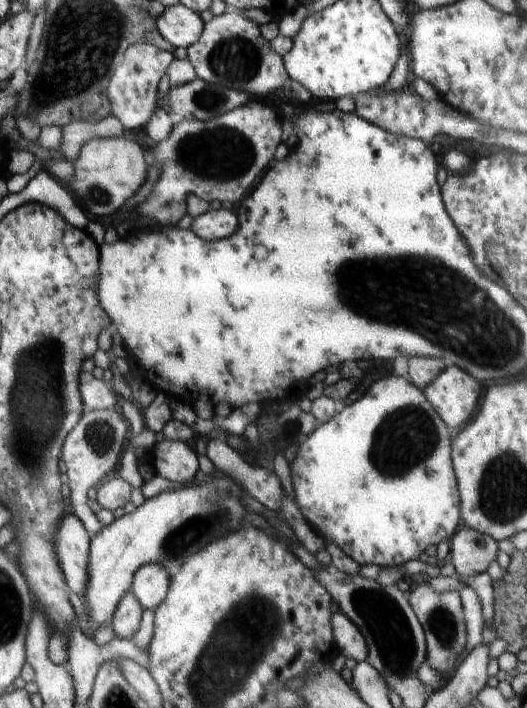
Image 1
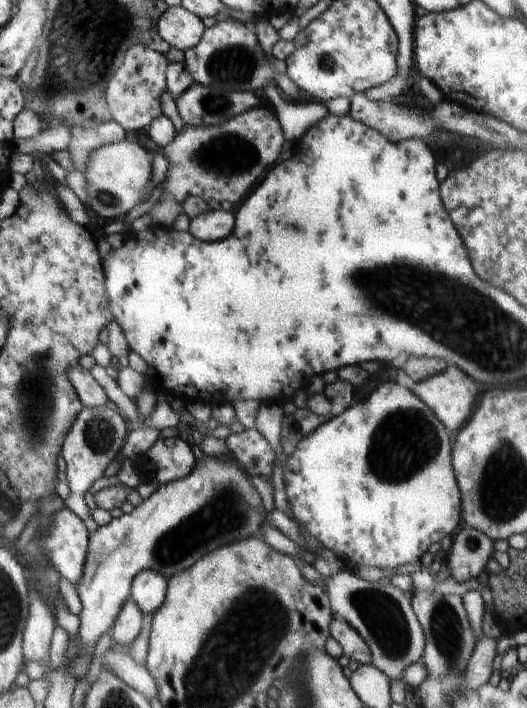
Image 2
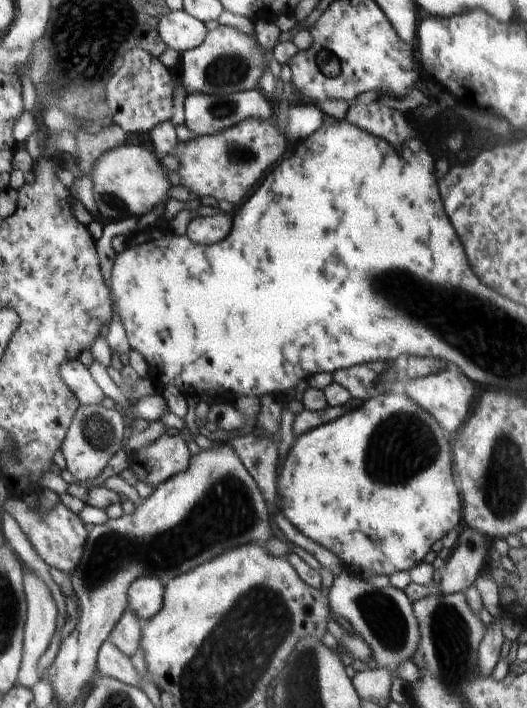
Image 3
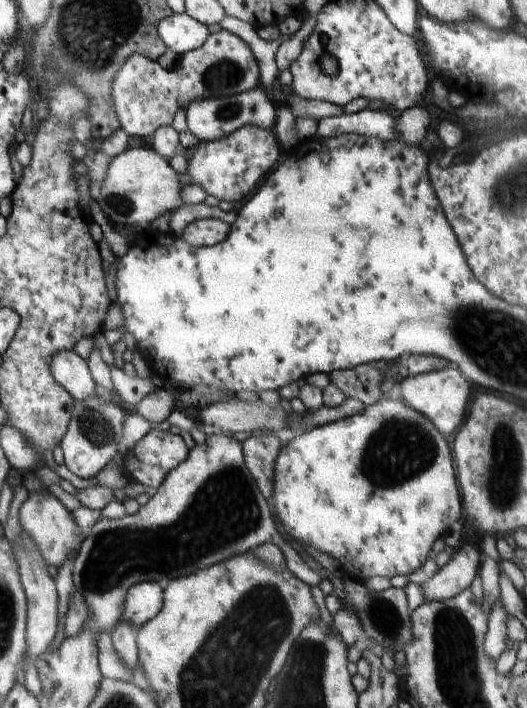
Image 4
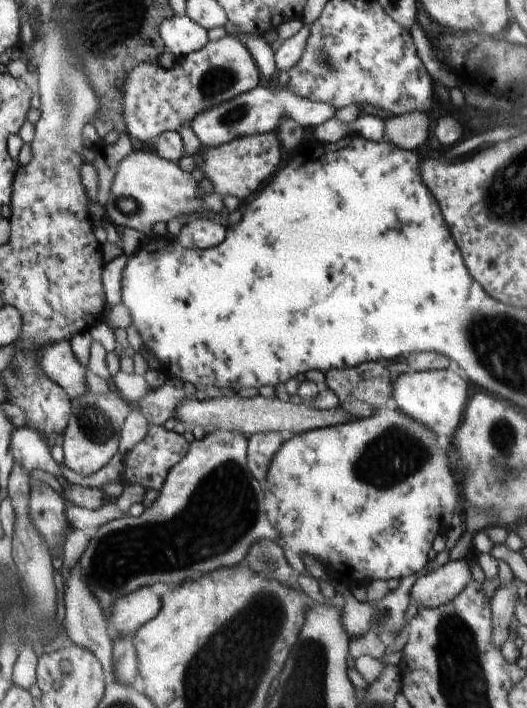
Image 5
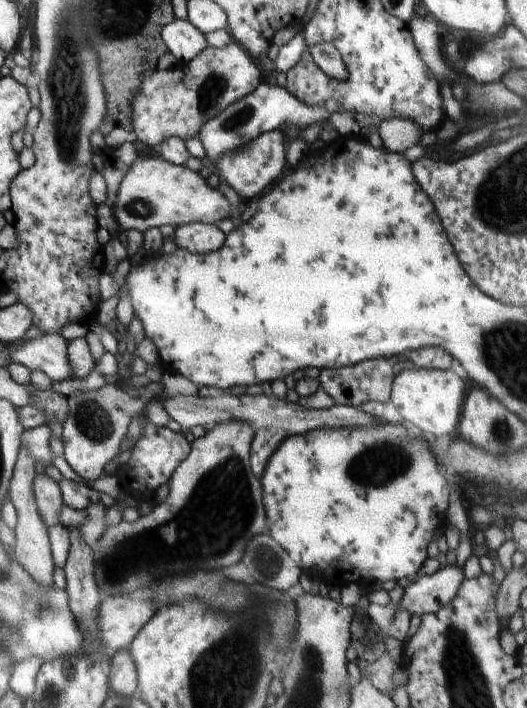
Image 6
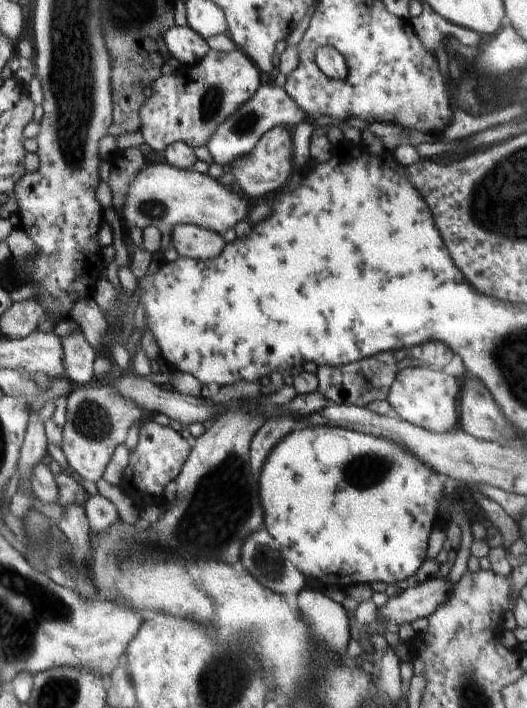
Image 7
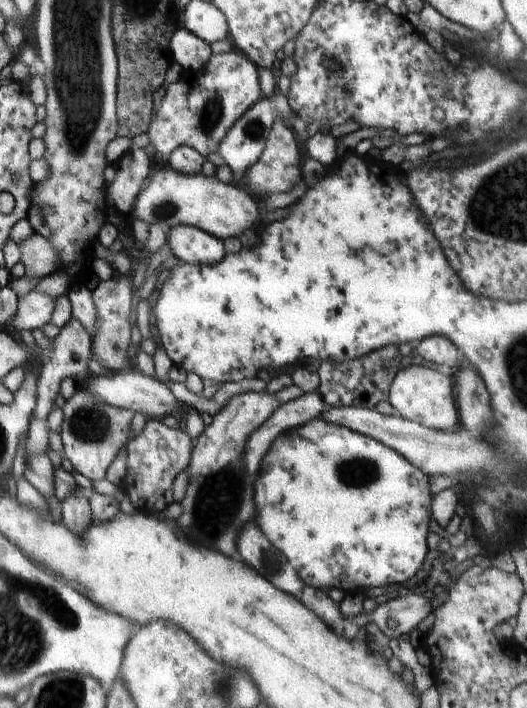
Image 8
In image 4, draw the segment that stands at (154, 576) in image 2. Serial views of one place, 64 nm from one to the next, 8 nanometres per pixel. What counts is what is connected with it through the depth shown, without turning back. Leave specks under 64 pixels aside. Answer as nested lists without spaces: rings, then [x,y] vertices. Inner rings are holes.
[[[141,582],[129,592],[123,620],[130,620],[140,630],[154,620],[165,607],[165,590],[158,582]]]

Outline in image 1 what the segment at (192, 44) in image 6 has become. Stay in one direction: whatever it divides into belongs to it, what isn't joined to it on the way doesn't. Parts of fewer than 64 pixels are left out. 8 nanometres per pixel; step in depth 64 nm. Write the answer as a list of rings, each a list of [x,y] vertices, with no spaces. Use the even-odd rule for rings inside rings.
[[[184,3],[173,5],[166,11],[166,16],[159,20],[159,29],[162,36],[174,44],[176,48],[189,49],[201,38],[202,20],[193,10],[190,10]]]

